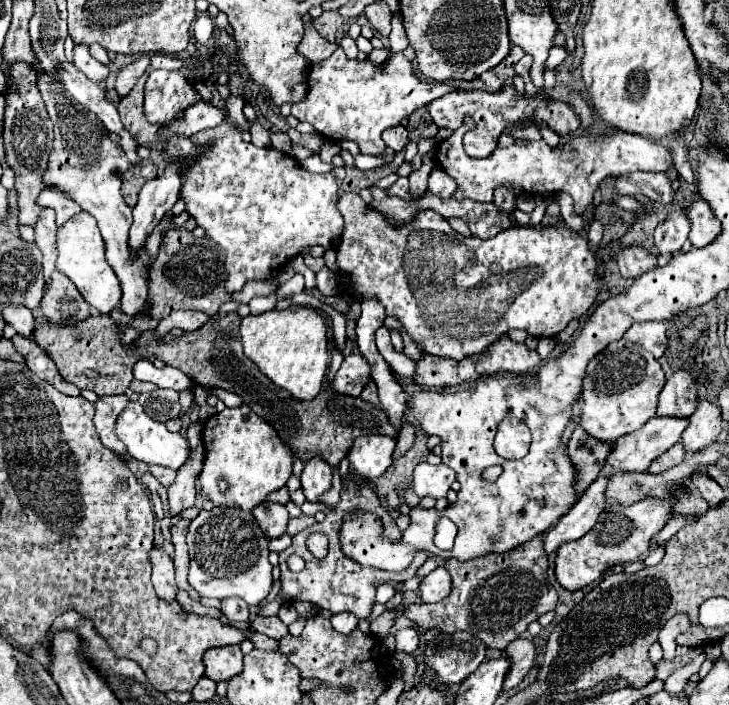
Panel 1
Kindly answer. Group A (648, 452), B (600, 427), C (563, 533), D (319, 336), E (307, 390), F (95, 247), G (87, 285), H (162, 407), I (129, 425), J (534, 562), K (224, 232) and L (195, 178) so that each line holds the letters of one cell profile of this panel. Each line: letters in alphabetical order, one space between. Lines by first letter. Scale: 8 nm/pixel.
A
B
C
D E
F G
H
I
J
K L

